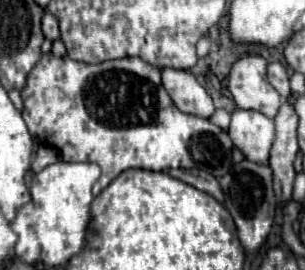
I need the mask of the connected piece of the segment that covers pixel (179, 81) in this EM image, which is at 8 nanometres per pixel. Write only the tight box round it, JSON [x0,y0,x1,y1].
[161,69,215,117]

